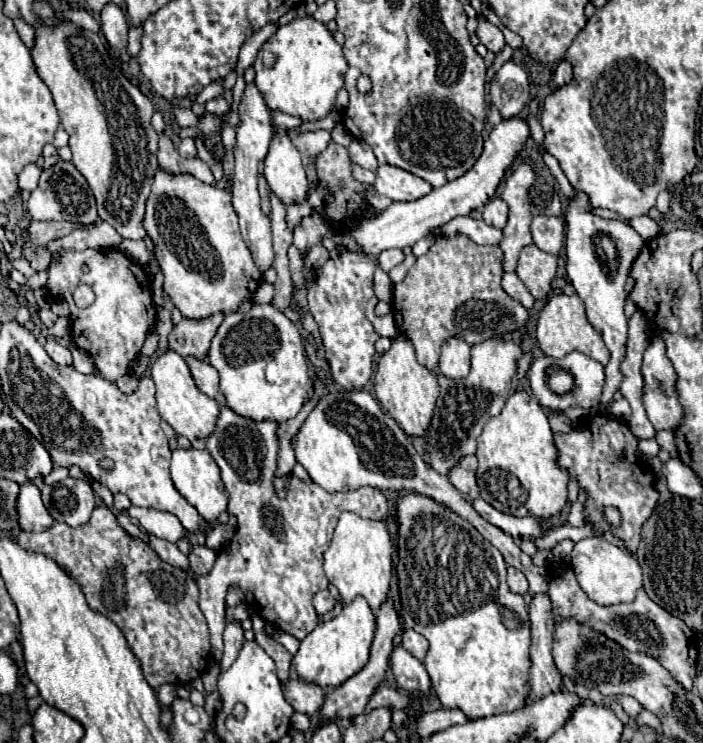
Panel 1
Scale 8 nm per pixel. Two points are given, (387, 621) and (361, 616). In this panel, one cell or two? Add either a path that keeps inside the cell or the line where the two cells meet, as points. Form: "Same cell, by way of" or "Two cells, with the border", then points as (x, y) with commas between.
Two cells, with the border (330, 689), (342, 685), (344, 681), (353, 677), (368, 663), (370, 647), (372, 646), (377, 629), (376, 613)

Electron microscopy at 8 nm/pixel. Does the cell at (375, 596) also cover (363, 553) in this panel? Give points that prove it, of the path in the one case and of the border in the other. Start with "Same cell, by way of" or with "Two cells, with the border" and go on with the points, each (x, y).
Same cell, by way of (377, 592), (361, 566)

